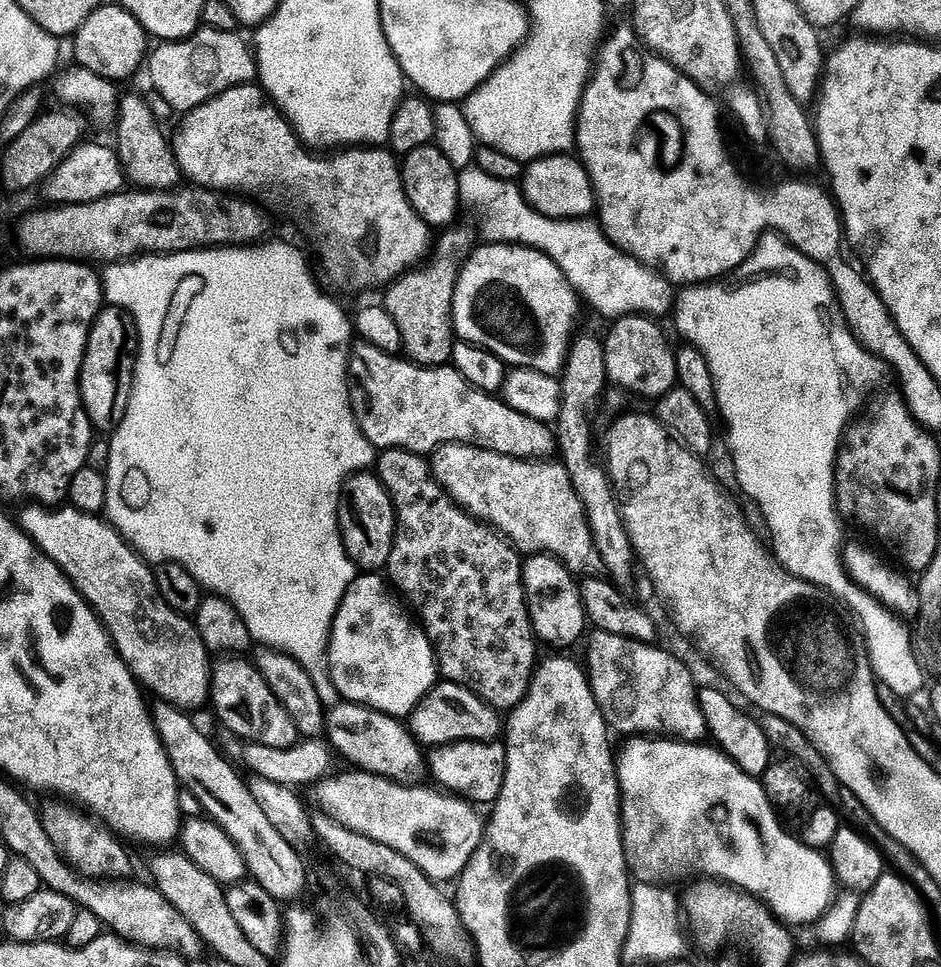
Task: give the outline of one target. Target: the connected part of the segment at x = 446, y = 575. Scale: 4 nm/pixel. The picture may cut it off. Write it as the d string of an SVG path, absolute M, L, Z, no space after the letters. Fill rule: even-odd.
M390 448L379 453L374 468L396 511L396 541L394 550L390 550L386 576L408 595L407 603L413 609L420 608L418 620L432 641L439 675L447 683L461 684L463 688L470 689L494 709L517 708L527 699L538 667L538 641L524 600L521 553L495 528L475 520L458 507L436 483L429 461L421 453Z

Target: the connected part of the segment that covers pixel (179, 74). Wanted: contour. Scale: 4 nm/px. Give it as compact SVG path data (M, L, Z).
M205 27L184 40L157 43L146 61L147 72L152 79L153 90L179 114L193 112L226 90L253 83L258 76L256 58L249 41L247 44L236 32Z

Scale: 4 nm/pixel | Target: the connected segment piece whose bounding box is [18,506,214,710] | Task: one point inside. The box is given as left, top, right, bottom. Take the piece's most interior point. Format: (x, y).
(164, 651)

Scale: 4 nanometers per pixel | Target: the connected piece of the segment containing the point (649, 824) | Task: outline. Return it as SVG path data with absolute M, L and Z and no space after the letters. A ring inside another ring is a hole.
M632 738L628 745L625 746L624 749L619 749L618 759L616 760L616 778L620 781L620 814L622 817L622 831L624 834L624 857L626 858L626 862L628 863L628 871L631 873L633 877L641 884L650 884L657 886L667 886L666 884L670 883L671 880L680 880L683 876L692 876L695 877L697 874L695 872L700 872L705 868L707 875L712 878L719 878L729 884L734 884L737 887L743 888L744 891L750 892L753 895L759 897L760 900L764 901L765 904L768 905L769 908L772 909L773 912L776 913L777 916L780 917L781 920L787 922L789 925L797 926L796 924L808 924L808 926L815 925L816 921L820 919L821 914L828 909L829 905L832 903L834 897L838 892L838 881L835 876L832 875L832 865L830 863L829 857L825 855L823 851L817 850L815 848L808 848L804 845L803 839L791 836L790 833L787 832L789 829L785 827L782 823L777 811L773 808L772 803L768 800L767 794L764 793L763 783L757 777L748 776L746 773L742 771L742 769L737 766L734 761L725 756L723 752L720 751L719 747L711 746L712 748L703 748L705 745L700 742L677 742L672 738Z

